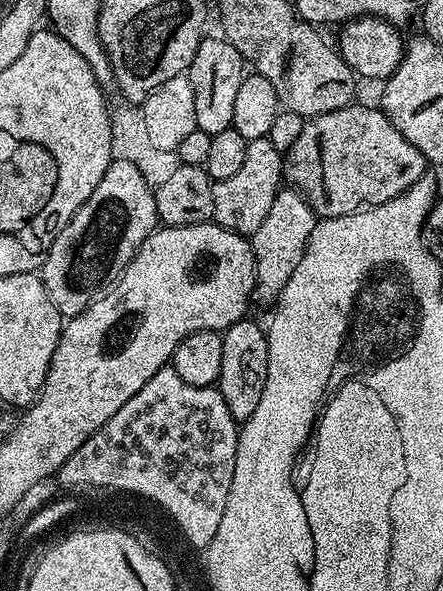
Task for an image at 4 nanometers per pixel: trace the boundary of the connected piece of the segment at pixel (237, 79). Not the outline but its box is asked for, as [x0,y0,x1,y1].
[189,36,245,135]

